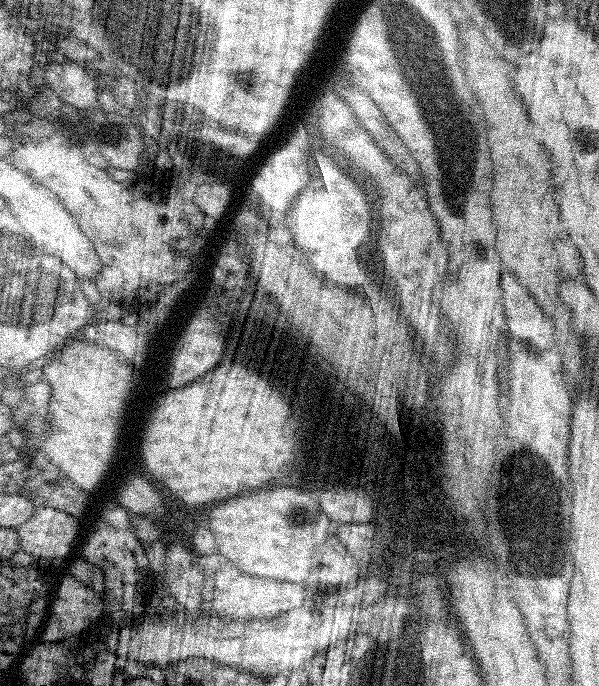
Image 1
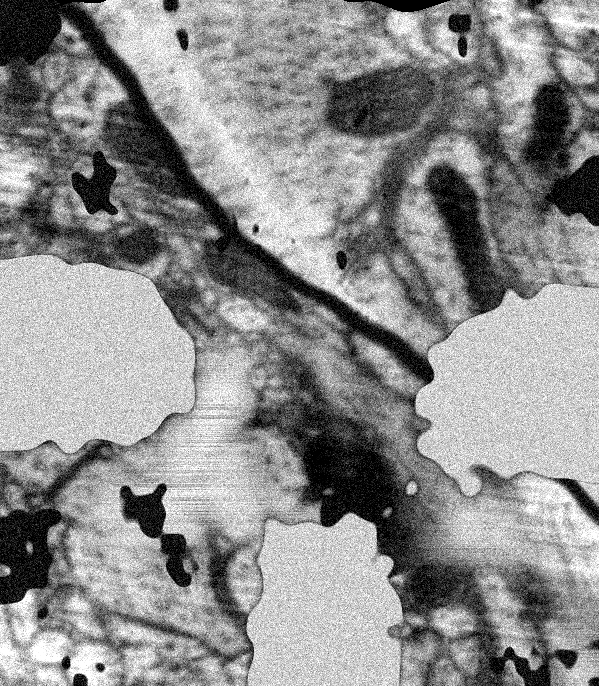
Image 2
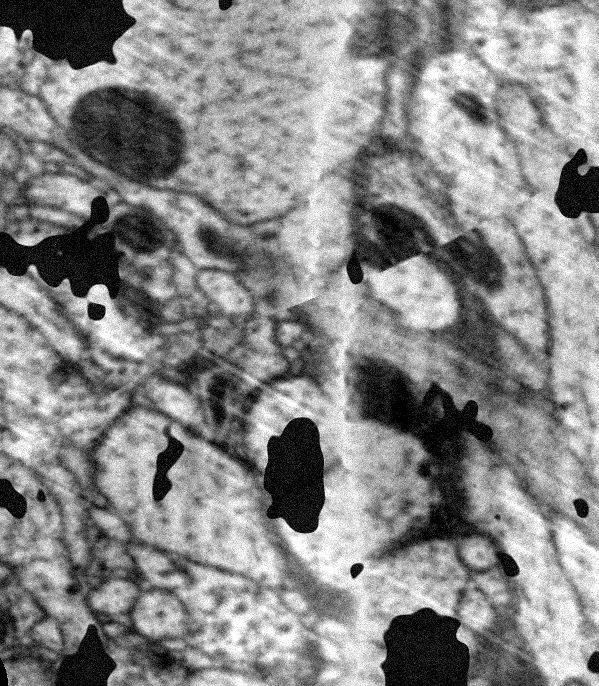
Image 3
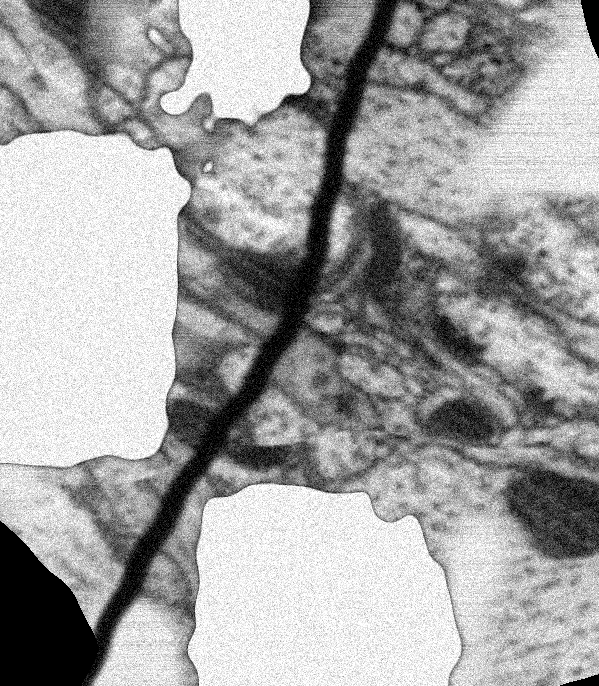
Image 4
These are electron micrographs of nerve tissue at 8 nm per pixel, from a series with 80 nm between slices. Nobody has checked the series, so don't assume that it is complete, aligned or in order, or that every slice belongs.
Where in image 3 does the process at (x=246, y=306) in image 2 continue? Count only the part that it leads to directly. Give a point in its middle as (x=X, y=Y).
(x=225, y=291)

